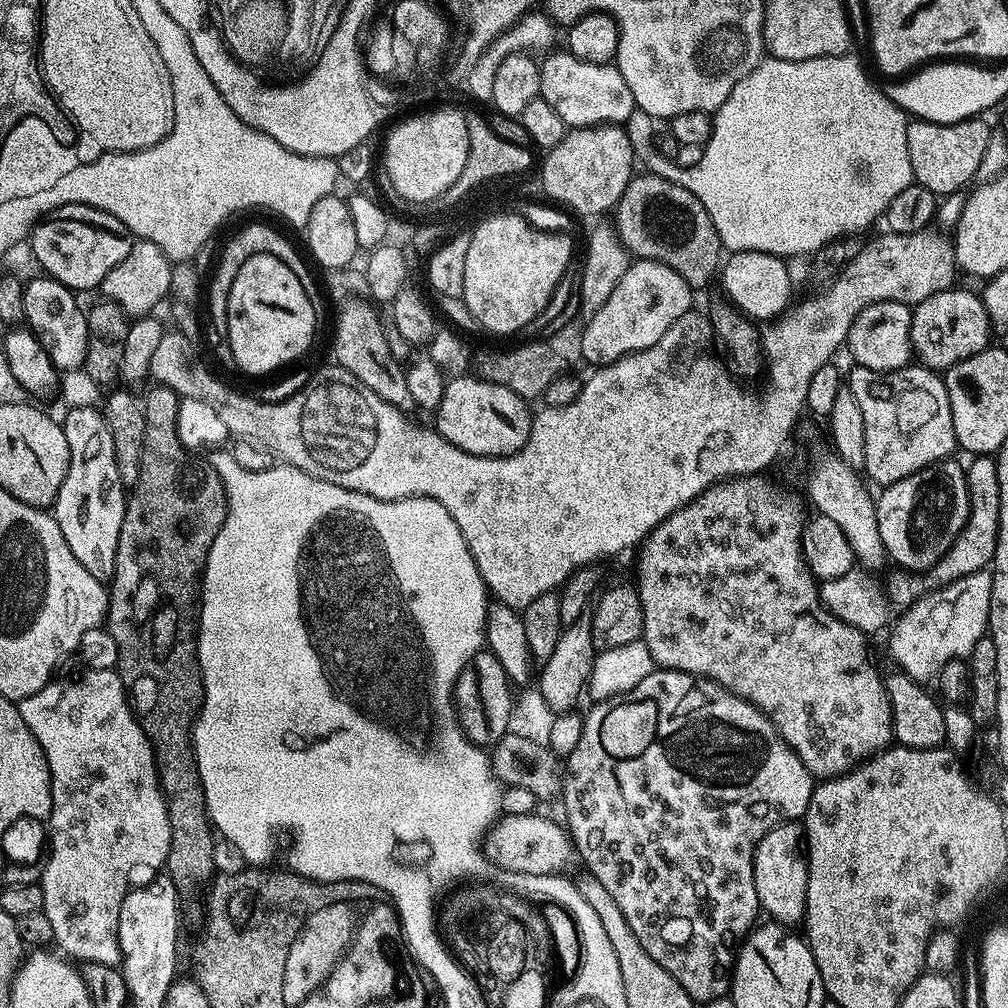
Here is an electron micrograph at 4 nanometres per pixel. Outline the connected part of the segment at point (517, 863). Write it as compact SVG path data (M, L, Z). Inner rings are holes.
M506 816L491 825L482 844L483 855L497 869L535 876L550 876L565 871L568 852L570 856L570 837L561 825L559 828L554 821L543 820L540 816Z

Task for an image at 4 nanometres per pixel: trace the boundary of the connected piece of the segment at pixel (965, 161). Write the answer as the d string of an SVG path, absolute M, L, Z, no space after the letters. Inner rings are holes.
M971 118L953 124L935 124L933 121L913 119L906 130L913 181L926 186L926 190L938 198L967 189L976 180L976 171L982 163L990 134L990 124L984 118Z

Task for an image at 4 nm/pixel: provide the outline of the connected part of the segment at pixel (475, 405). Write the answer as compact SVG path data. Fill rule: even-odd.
M465 374L449 379L445 383L440 405L434 409L436 416L434 427L442 438L446 438L464 452L475 456L513 456L530 438L533 413L528 412L528 406L529 401L519 397L513 390L483 380L476 374Z

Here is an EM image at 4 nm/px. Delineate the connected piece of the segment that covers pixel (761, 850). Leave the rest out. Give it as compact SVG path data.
M785 822L770 829L758 842L754 854L754 890L758 890L760 907L769 912L775 923L796 926L804 919L806 910L806 886L808 885L808 861L806 837L800 822Z

